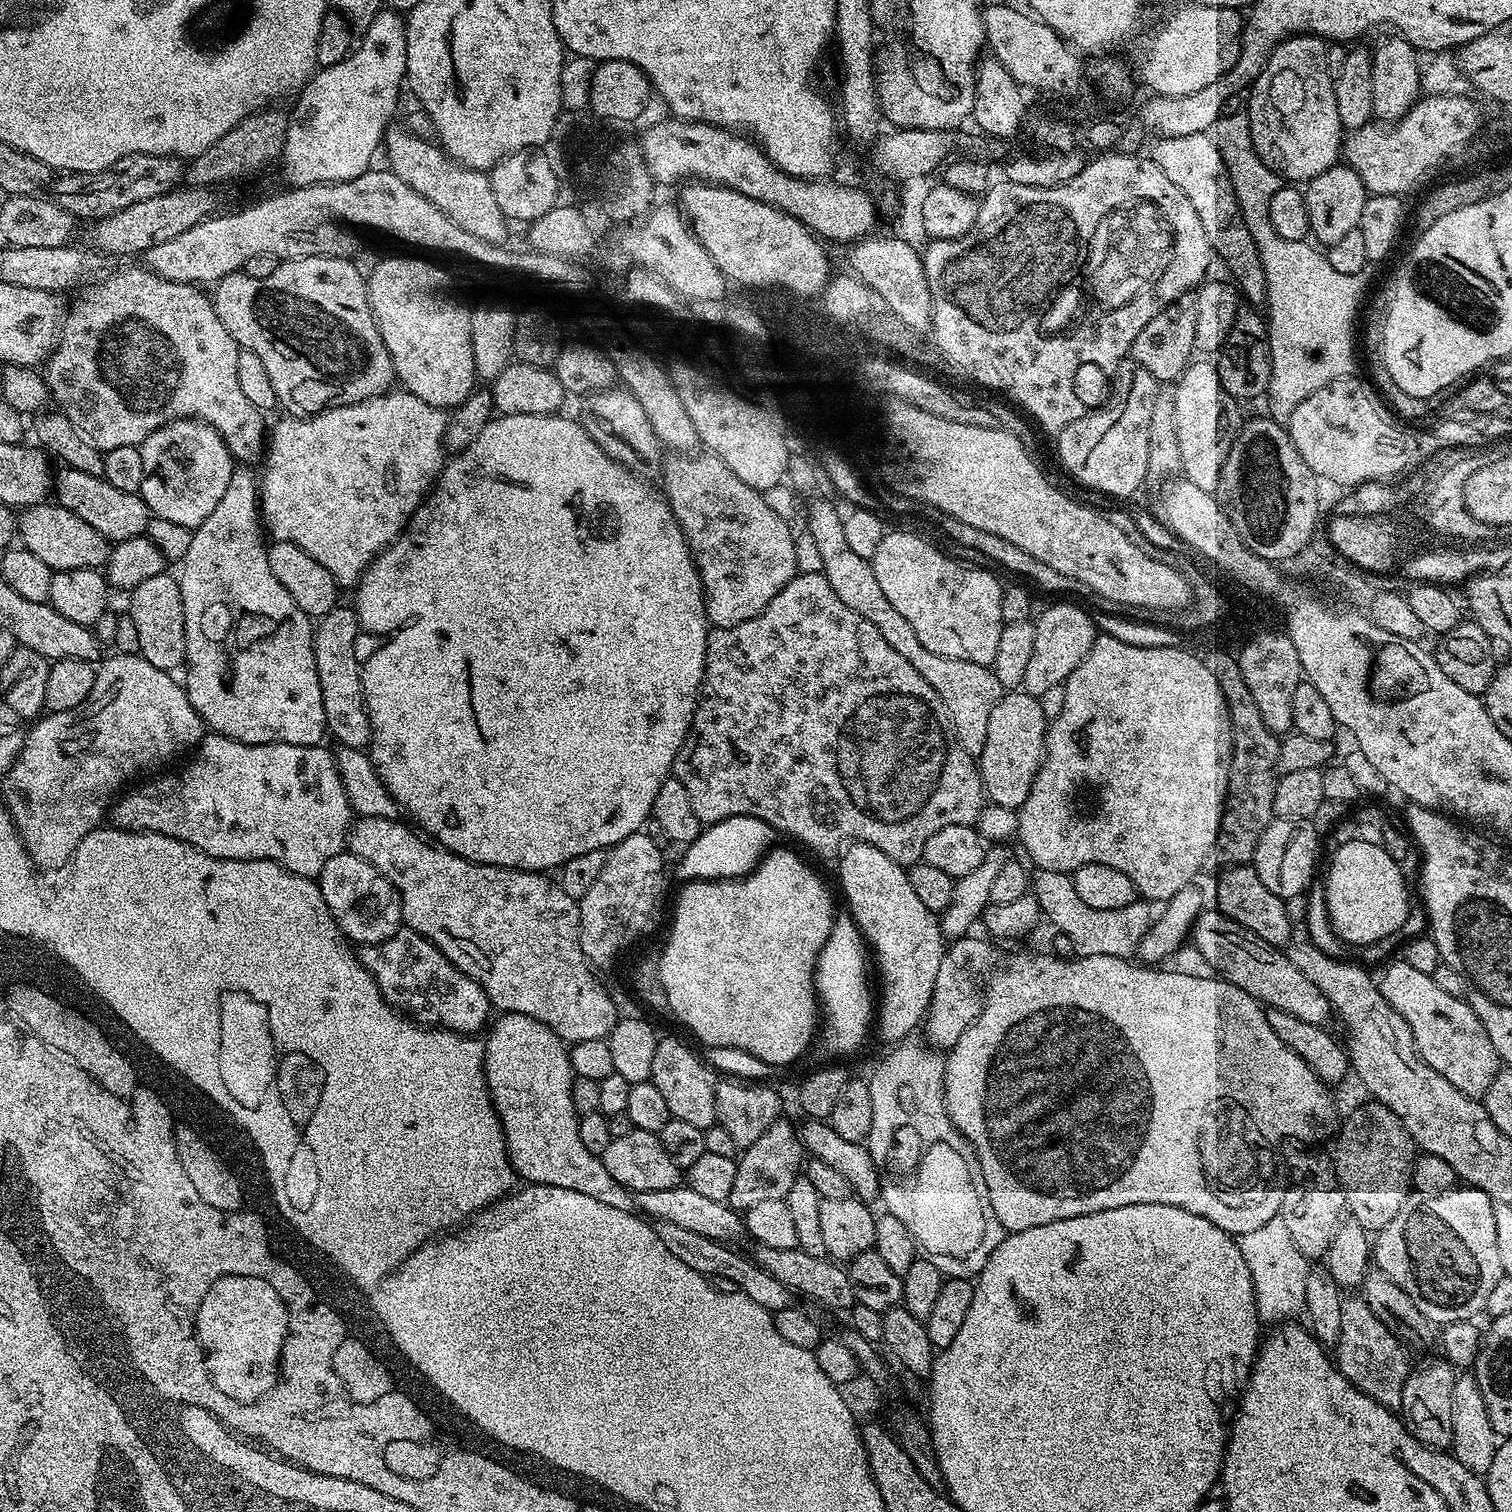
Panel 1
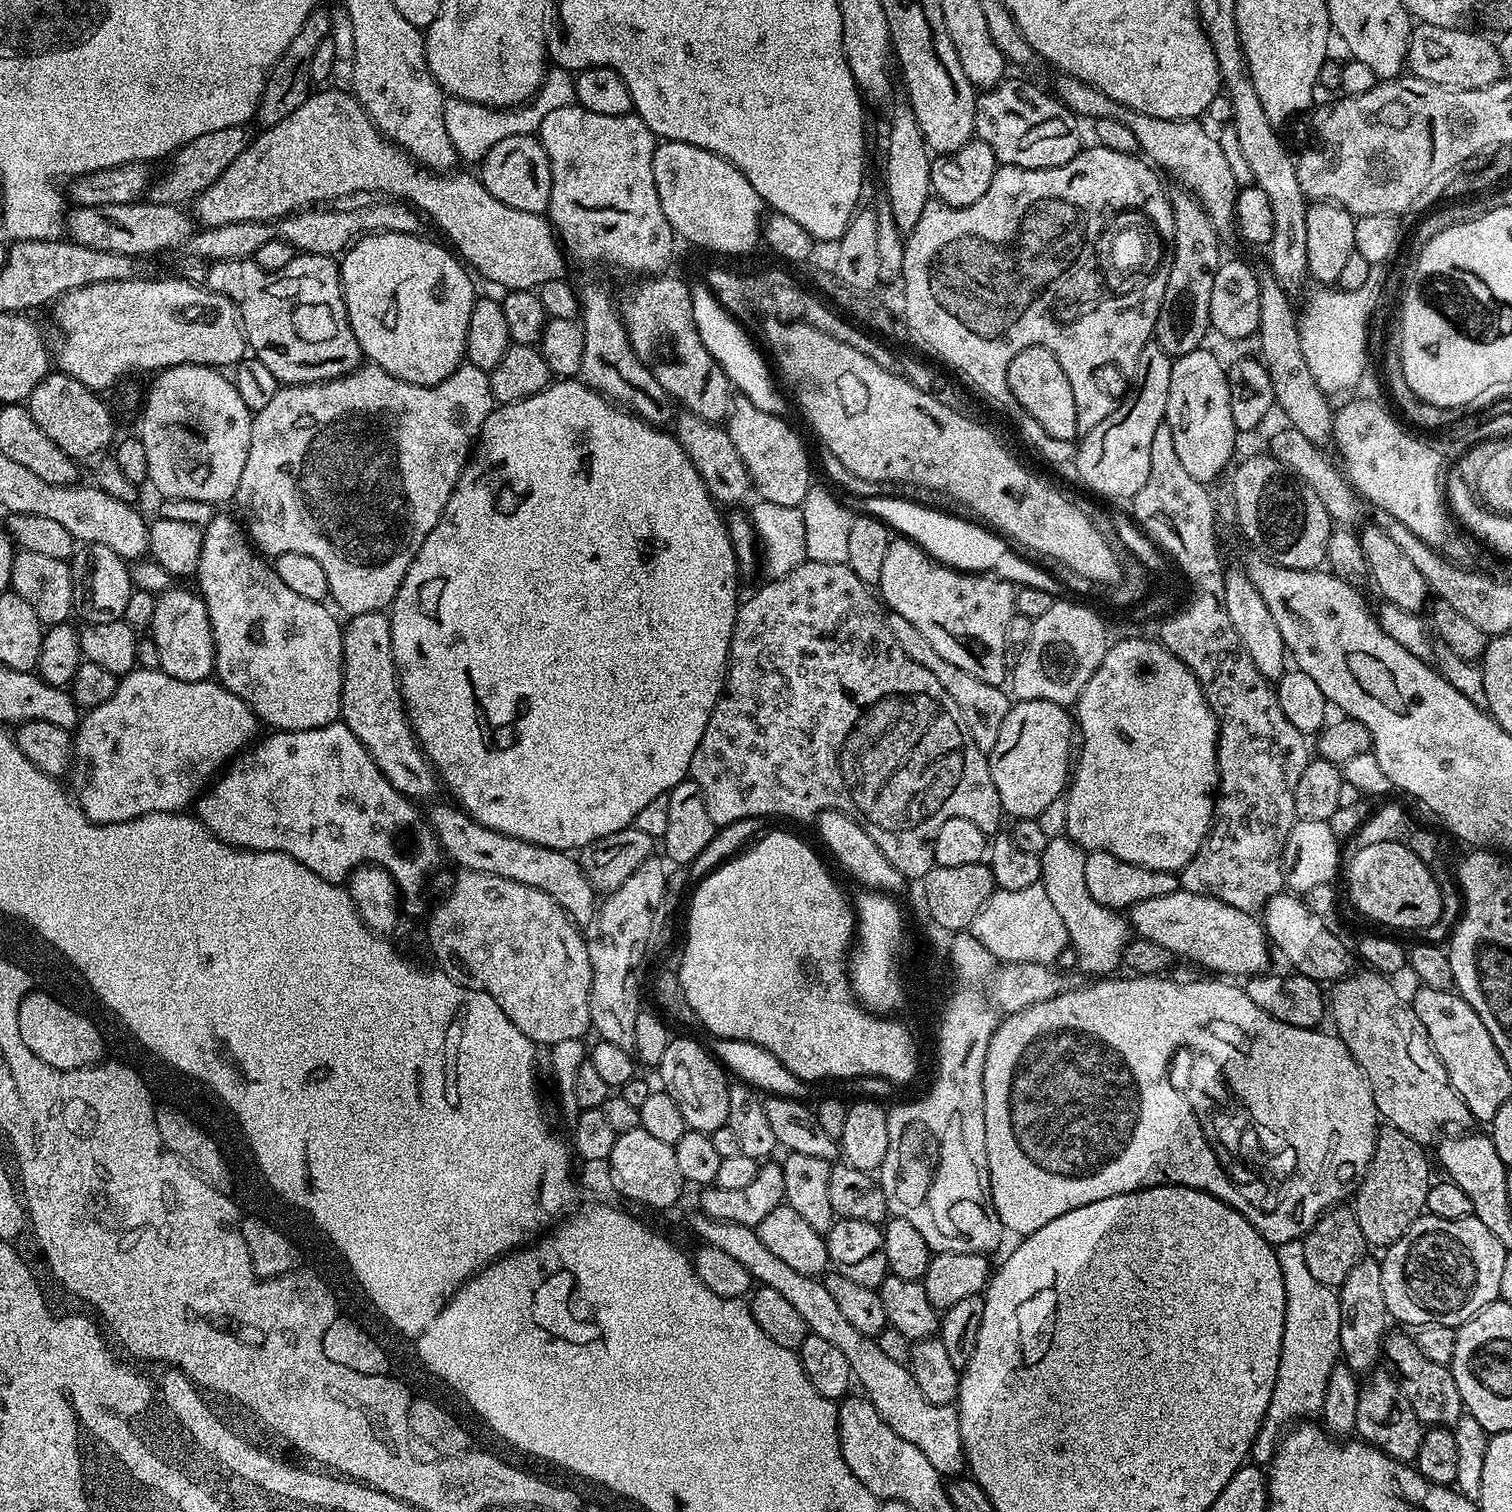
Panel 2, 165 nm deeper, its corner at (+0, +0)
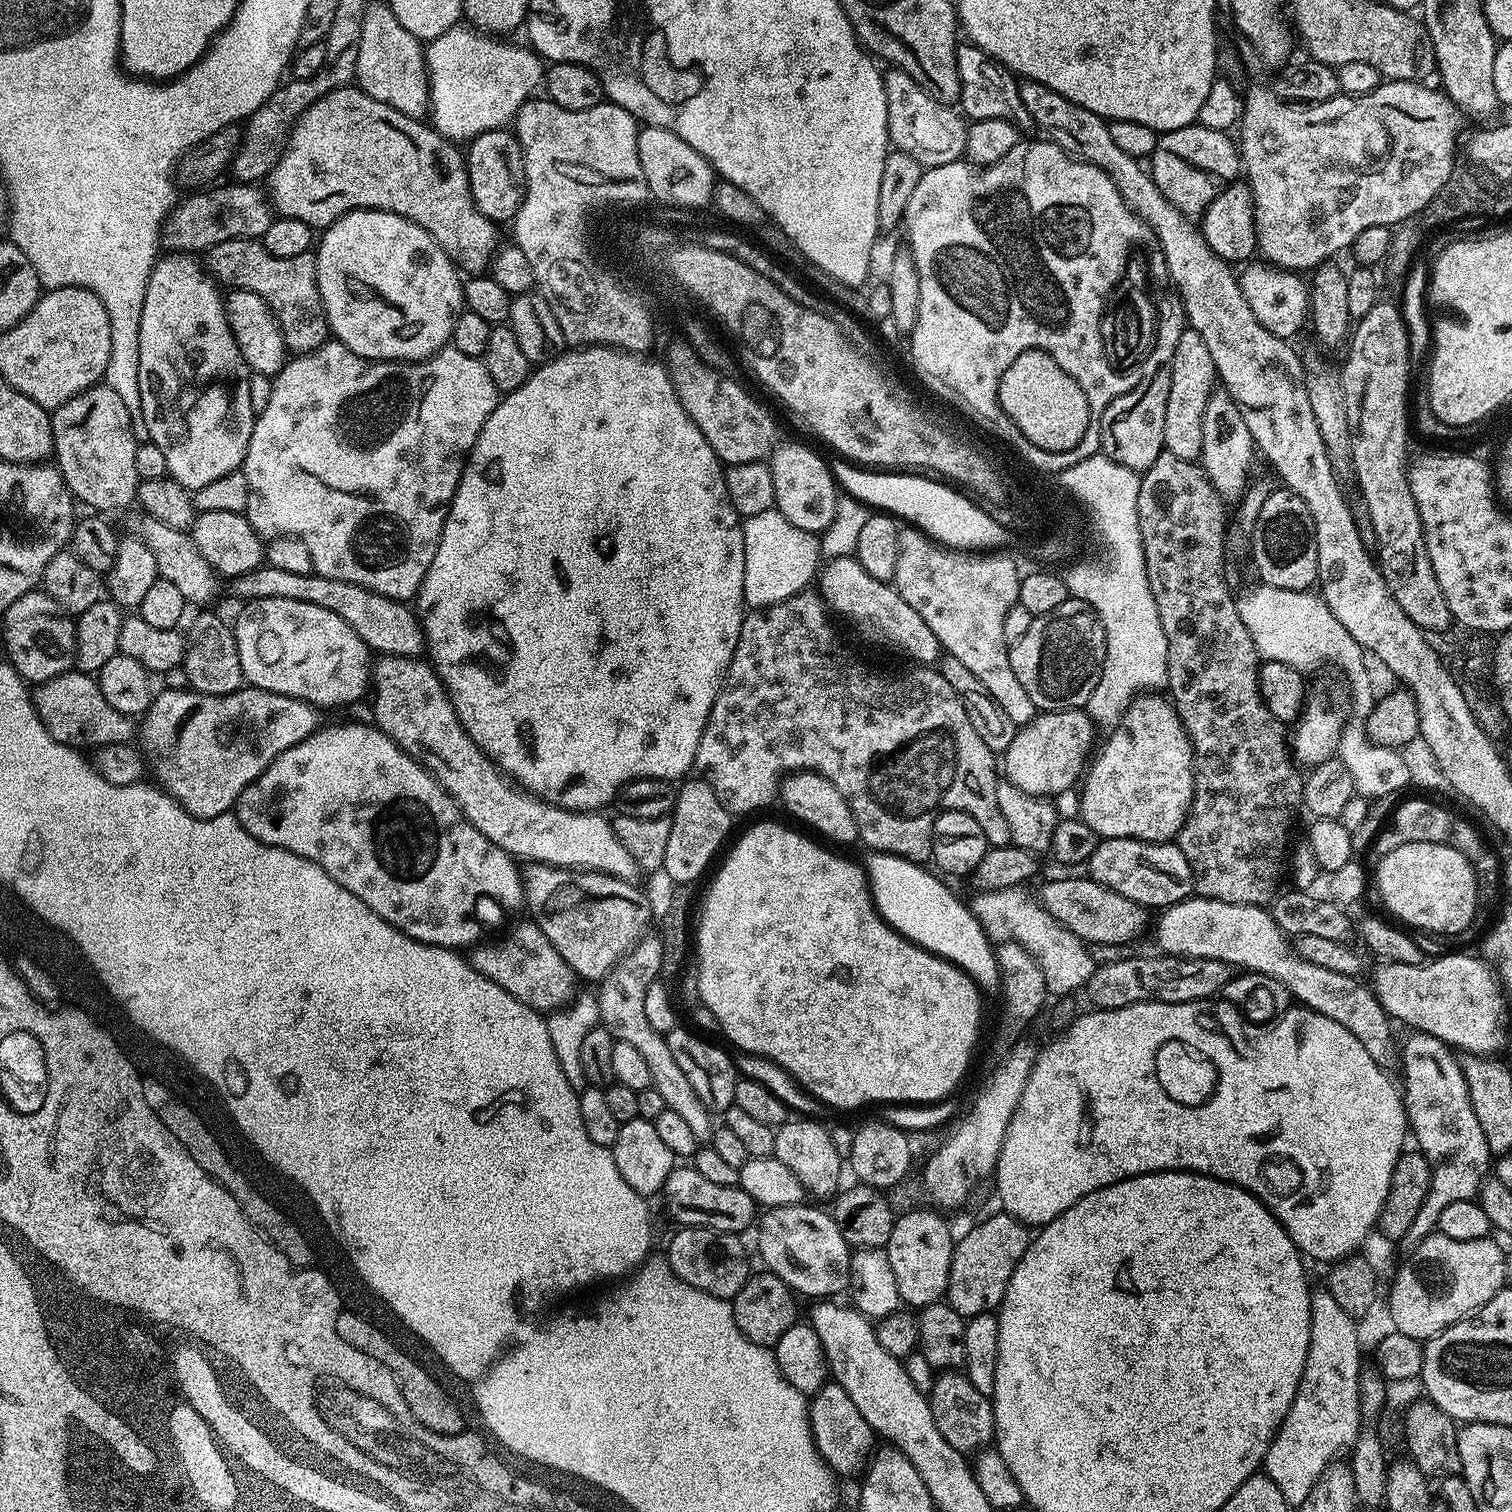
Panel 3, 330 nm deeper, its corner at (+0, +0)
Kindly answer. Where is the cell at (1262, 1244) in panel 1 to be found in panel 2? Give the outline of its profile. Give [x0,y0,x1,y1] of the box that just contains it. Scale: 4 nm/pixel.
[1250,1240,1342,1466]

